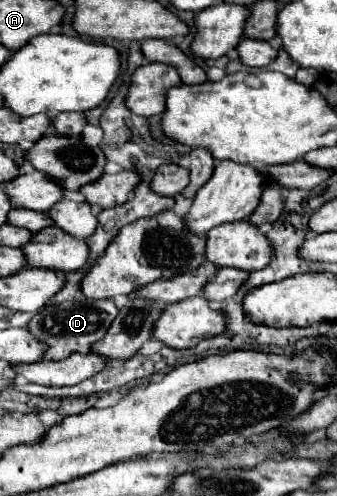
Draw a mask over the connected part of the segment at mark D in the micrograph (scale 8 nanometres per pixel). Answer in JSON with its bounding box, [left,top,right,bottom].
[28,297,118,361]

